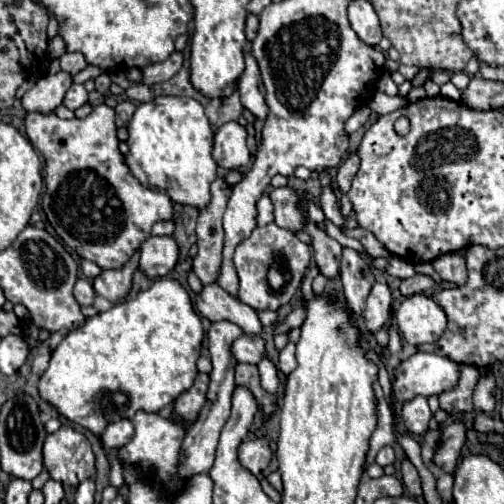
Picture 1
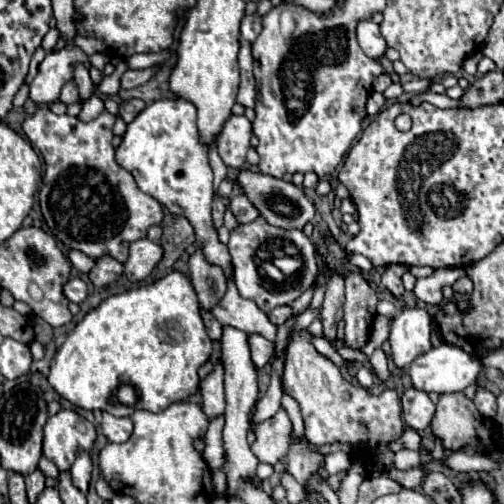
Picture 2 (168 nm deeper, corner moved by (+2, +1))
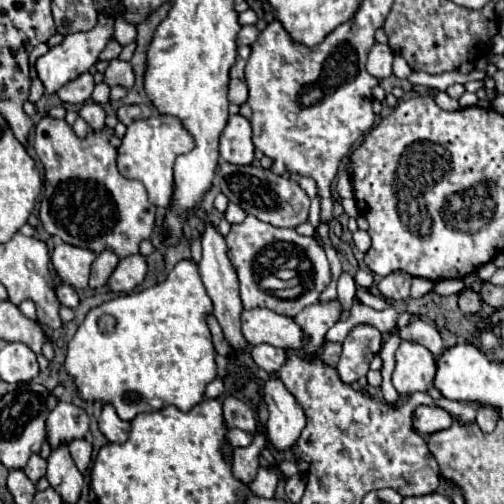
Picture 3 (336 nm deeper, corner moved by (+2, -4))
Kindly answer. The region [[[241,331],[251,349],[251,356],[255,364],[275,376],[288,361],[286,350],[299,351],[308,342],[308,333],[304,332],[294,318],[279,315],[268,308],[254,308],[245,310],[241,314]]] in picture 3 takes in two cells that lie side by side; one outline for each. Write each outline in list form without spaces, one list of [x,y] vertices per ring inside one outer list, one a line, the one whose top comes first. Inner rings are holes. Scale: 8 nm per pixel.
[[[254,308],[242,312],[241,331],[250,347],[267,344],[284,350],[299,351],[308,342],[308,333],[300,328],[294,318],[287,315],[279,315],[268,308]]]
[[[267,344],[251,346],[250,349],[255,364],[270,376],[278,375],[281,367],[285,366],[288,361],[288,356],[284,349]]]

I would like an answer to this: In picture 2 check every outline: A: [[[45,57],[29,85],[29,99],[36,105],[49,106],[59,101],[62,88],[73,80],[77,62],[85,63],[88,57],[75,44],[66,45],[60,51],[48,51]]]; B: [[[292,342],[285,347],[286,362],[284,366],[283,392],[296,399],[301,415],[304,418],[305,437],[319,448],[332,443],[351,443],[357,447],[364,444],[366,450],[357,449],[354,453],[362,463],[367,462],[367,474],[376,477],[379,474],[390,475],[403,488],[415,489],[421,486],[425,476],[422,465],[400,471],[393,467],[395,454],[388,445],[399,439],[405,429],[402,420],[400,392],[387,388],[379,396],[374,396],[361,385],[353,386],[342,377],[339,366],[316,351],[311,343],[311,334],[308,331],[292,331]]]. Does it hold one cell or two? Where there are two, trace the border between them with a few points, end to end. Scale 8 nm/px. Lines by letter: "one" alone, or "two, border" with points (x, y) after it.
A: one
B: one

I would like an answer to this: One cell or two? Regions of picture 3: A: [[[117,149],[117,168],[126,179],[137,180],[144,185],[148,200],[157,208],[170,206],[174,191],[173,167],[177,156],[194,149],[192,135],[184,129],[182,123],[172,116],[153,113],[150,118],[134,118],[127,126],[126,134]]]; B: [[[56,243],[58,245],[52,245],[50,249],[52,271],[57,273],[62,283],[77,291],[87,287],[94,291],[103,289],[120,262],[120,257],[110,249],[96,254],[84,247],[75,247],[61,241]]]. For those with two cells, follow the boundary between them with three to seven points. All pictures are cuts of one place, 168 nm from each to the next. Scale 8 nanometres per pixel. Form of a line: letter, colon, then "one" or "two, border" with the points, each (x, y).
A: one
B: two, border (97, 254), (90, 265), (89, 286)

